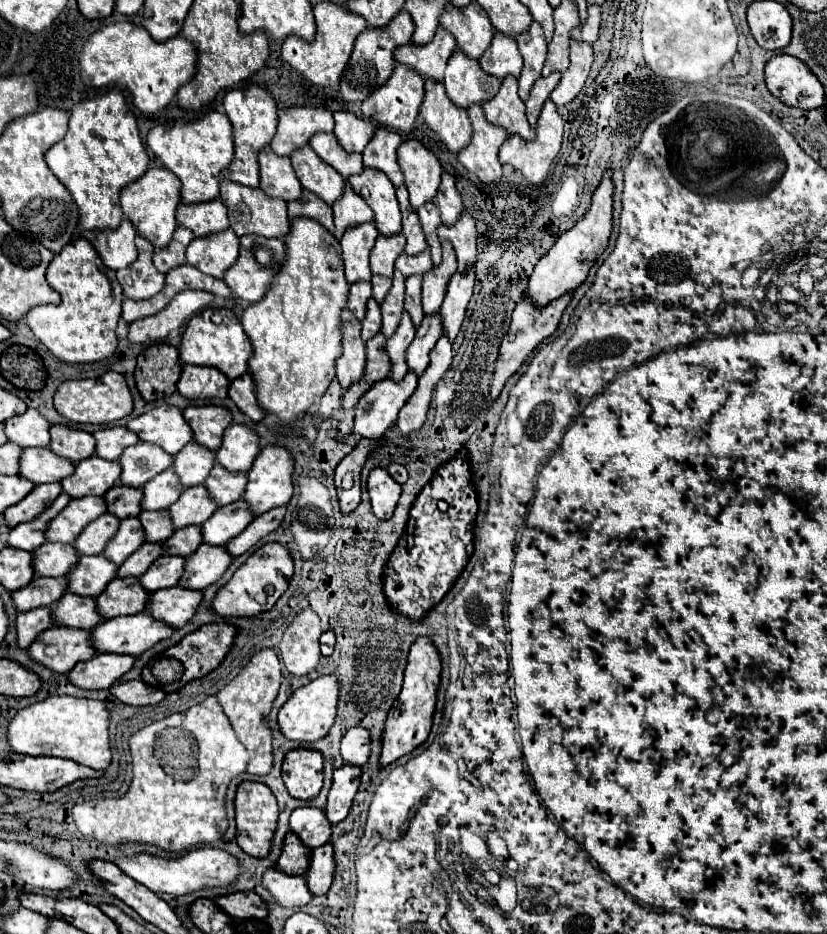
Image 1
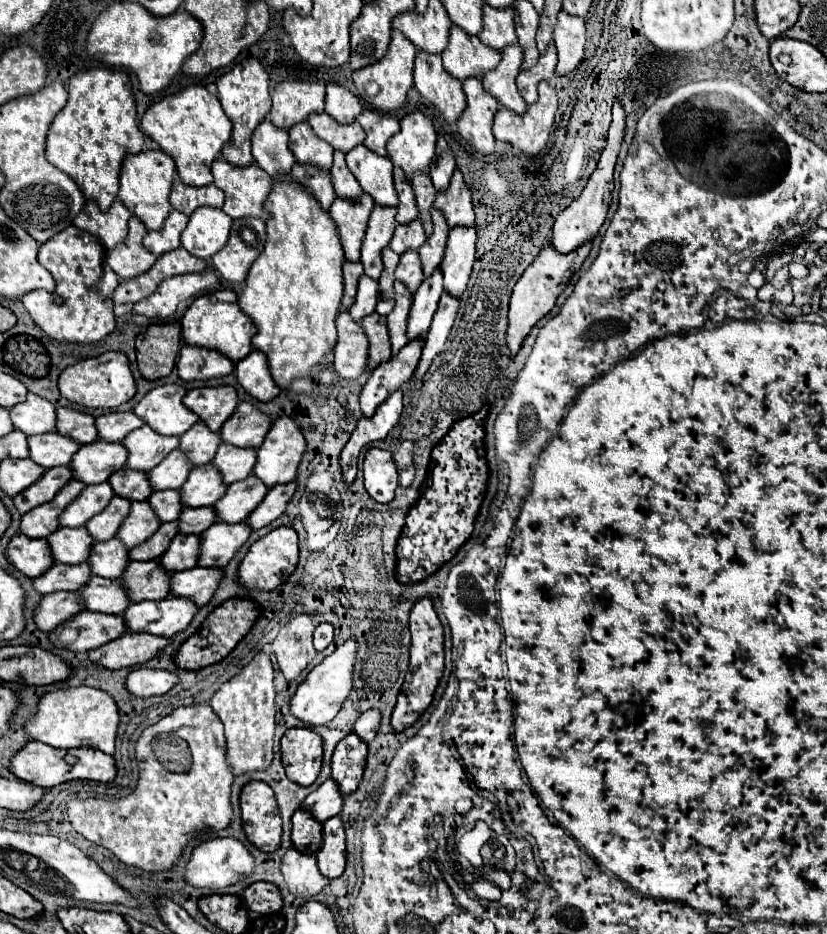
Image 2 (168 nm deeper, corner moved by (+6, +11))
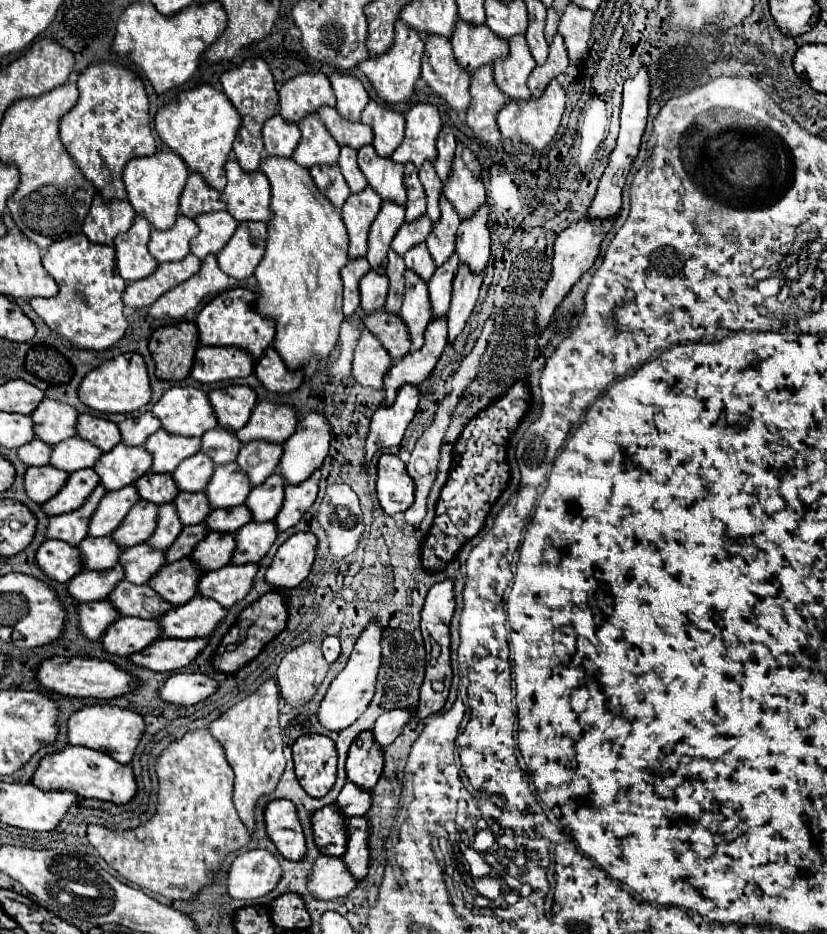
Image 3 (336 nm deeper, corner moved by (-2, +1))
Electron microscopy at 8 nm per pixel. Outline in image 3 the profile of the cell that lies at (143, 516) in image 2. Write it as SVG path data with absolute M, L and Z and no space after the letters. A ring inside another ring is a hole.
M172 503L160 505L158 507L158 525L154 533L150 535L150 539L146 541L146 545L156 551L166 551L170 543L174 543L174 539L180 535L180 531L182 531L182 523L178 523L174 505Z

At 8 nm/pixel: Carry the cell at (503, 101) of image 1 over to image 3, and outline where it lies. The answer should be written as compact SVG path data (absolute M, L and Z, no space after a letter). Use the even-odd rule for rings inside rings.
M514 37L510 41L508 57L500 59L494 65L494 81L498 89L506 95L506 99L520 99L520 101L532 99L526 81L534 67L536 67L536 61L526 47L526 39Z

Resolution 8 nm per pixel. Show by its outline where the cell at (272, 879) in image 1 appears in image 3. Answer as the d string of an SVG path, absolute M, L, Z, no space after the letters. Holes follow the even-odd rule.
M320 855L312 865L306 887L314 899L328 901L348 895L356 887L356 883L358 881L354 881L350 871L346 871L340 857Z

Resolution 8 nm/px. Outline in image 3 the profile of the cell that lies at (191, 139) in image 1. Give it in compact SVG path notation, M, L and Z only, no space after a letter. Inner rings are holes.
M200 85L190 91L182 91L178 99L162 109L158 109L154 119L154 129L158 137L184 159L190 171L200 173L206 183L222 191L226 187L224 163L232 151L232 143L240 129L240 117L234 111L234 105L228 103L226 95L216 91L210 85Z

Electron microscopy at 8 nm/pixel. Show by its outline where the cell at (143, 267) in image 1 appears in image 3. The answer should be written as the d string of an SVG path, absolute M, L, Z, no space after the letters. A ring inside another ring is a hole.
M136 217L130 231L114 241L116 267L126 283L140 281L158 269L158 261L148 253L148 241L150 225L142 217Z

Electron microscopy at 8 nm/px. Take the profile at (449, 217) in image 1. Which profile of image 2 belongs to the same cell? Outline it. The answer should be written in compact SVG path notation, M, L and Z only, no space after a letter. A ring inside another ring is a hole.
M440 135L438 143L436 143L436 157L430 163L430 177L432 177L432 183L434 183L436 191L444 191L448 187L454 169L456 169L454 153L448 147L446 139Z

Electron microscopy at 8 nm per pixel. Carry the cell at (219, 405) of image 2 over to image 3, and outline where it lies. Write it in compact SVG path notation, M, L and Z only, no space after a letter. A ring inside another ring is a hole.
M246 385L214 389L208 397L218 419L218 425L228 431L242 429L256 405L256 393Z

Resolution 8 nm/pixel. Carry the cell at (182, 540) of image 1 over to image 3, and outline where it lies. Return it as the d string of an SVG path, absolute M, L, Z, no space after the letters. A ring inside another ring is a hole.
M244 505L230 507L230 509L218 509L210 511L206 517L206 527L208 531L222 531L222 533L236 533L238 527L246 525L250 521L250 513L246 511Z

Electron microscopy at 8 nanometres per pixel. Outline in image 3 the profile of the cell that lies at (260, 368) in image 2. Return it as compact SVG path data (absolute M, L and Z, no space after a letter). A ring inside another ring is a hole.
M270 347L254 365L254 375L264 389L274 393L292 393L302 383L302 371L288 371L280 355Z

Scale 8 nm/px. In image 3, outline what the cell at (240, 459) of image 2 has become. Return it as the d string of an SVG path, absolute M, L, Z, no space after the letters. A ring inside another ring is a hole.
M246 443L240 449L236 463L248 475L250 485L258 487L276 471L280 455L282 455L280 445L270 447L270 443Z

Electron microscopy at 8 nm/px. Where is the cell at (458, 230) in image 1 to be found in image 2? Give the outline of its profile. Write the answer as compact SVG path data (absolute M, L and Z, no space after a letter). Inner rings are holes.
M460 169L454 171L446 193L436 193L434 207L438 207L450 227L458 225L474 225L474 207L472 207L472 193L464 183Z

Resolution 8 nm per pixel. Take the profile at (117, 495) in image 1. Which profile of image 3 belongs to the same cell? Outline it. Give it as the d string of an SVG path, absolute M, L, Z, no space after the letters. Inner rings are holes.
M148 471L134 485L142 499L156 503L156 505L170 503L174 495L178 495L178 489L174 487L174 481L170 479L170 475L150 475Z

